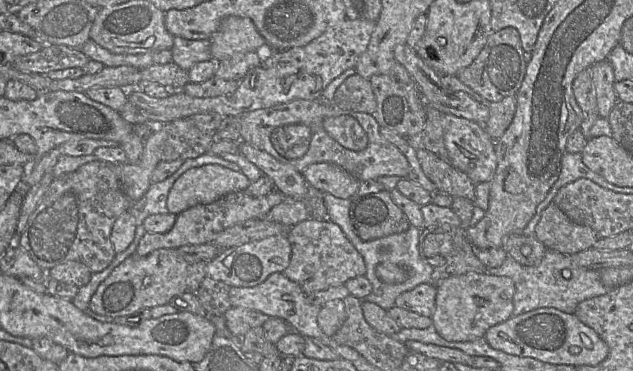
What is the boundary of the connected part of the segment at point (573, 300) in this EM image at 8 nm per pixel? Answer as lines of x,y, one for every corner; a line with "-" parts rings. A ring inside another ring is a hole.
547,250
538,265
525,266
509,255
499,267
487,268
487,274
510,277
515,285
513,316
521,315
538,308
556,308
573,314
584,300
604,295
610,291
600,279
600,270
575,266
571,255
555,250

